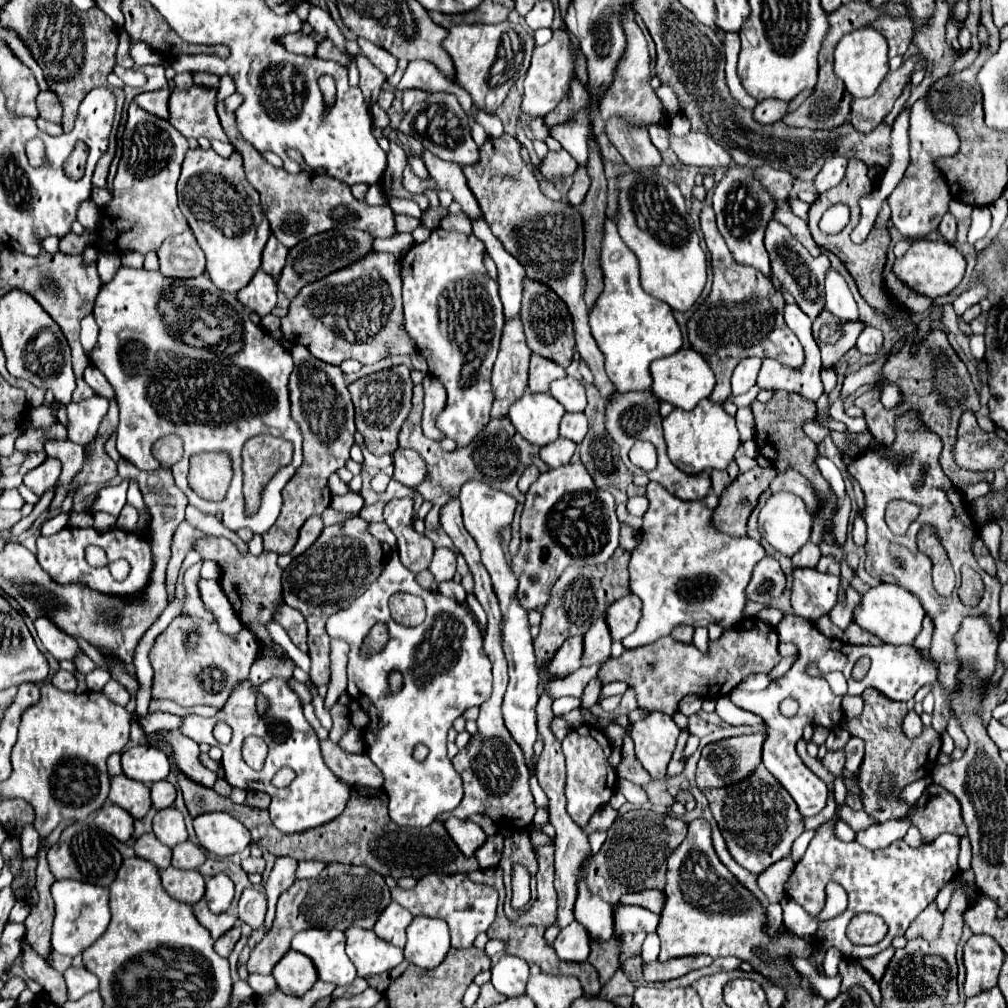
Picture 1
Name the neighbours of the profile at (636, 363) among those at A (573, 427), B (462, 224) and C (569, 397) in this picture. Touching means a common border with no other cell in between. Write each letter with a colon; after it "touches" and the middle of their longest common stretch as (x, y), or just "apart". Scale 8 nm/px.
A: apart
B: apart
C: apart

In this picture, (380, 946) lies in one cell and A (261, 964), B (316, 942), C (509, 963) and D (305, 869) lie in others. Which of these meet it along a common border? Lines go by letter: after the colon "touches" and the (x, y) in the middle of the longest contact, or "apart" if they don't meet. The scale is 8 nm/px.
A: touches (359, 927)
B: touches (348, 955)
C: apart
D: apart

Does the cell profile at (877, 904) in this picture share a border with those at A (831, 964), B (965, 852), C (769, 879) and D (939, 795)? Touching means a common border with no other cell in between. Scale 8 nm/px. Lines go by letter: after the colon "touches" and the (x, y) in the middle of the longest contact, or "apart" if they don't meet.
A: touches (836, 949)
B: touches (958, 854)
C: touches (787, 880)
D: touches (941, 834)

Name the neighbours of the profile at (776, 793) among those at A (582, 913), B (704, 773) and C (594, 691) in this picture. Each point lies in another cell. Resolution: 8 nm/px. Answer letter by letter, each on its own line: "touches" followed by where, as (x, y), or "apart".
A: apart
B: touches (734, 783)
C: apart

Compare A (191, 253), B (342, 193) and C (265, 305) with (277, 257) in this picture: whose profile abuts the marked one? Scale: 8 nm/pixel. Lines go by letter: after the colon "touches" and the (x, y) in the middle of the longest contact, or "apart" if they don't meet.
A: apart
B: touches (279, 241)
C: touches (268, 274)

